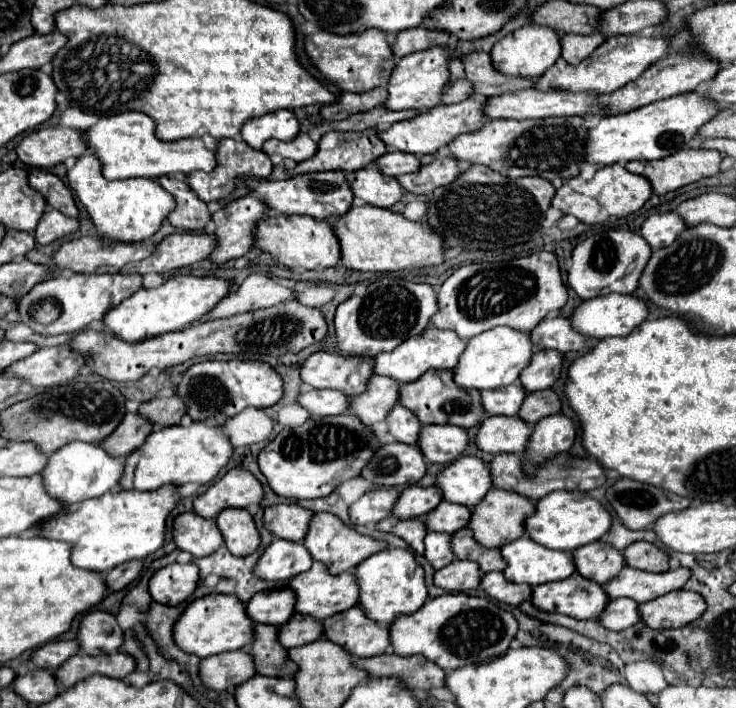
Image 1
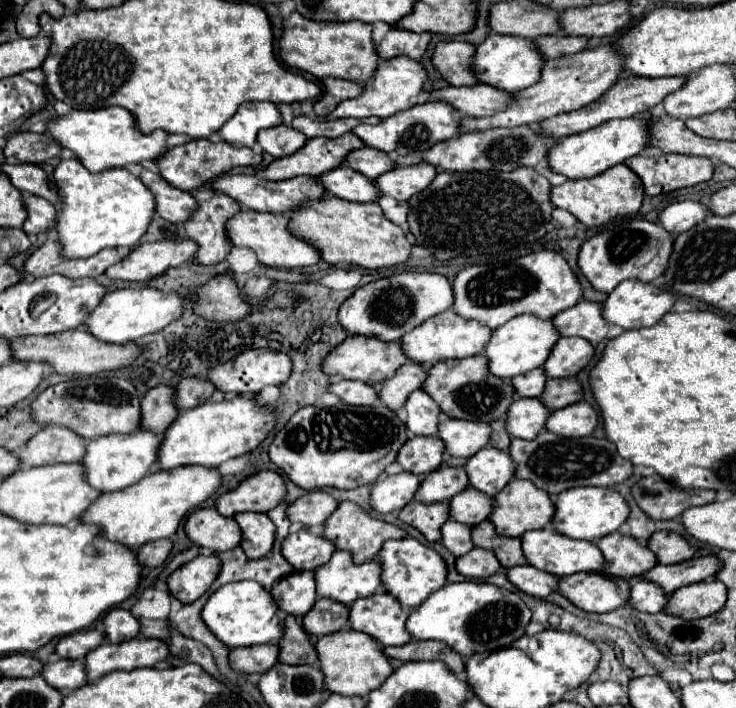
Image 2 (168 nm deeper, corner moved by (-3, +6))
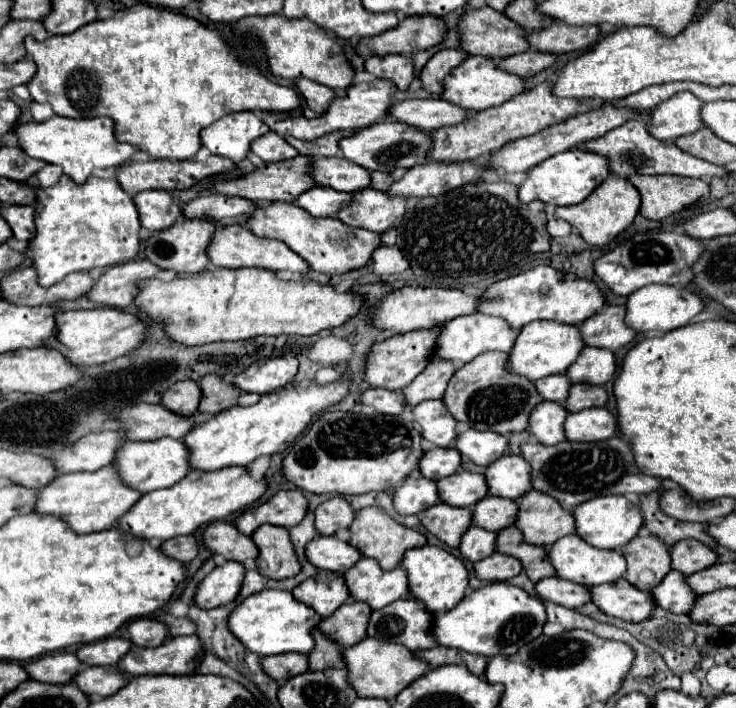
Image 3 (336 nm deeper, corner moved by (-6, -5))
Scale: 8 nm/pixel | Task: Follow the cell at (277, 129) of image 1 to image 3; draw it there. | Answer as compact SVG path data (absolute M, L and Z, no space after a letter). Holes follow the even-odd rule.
M253 112L227 114L211 124L211 128L201 130L201 146L211 154L239 162L247 156L251 142L265 132L269 132L269 128Z

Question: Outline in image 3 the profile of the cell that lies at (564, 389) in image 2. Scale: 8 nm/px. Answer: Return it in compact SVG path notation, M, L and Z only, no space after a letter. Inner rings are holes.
M573 384L569 398L565 402L569 412L579 412L593 406L605 406L607 390L605 386L591 386L591 384Z

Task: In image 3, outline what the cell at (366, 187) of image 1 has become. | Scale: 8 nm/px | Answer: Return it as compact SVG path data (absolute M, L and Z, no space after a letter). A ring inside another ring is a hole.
M313 186L297 198L297 204L311 216L325 218L325 216L335 216L335 212L339 212L339 208L347 204L347 200L351 200L351 194L347 192L335 192L333 188Z

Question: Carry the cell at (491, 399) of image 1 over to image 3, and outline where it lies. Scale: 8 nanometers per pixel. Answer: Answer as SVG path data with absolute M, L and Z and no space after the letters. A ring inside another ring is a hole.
M559 374L559 376L547 376L543 380L537 380L535 382L535 388L539 390L539 394L545 398L545 400L553 400L553 402L559 402L563 404L569 396L569 388L571 388L571 380L565 376L565 374Z

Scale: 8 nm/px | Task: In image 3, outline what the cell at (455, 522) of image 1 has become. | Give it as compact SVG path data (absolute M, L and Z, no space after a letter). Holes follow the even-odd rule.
M485 496L473 508L473 524L499 532L515 524L517 512L519 512L519 504L515 500L499 498L499 496Z

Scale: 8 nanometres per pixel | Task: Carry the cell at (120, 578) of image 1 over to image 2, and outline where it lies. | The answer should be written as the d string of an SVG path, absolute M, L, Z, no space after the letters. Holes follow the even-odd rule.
M170 539L168 541L154 541L154 543L148 543L148 545L142 545L136 551L136 559L144 567L158 567L168 557L170 549L172 549Z

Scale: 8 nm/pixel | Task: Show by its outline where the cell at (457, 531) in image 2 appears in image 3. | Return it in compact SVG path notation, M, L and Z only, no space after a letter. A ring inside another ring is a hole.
M473 524L469 532L463 534L459 550L467 560L479 562L495 552L495 538L497 538L497 532L491 532Z

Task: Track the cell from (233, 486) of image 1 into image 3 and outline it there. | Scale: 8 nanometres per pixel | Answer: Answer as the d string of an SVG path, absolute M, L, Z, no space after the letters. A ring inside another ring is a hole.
M281 490L265 504L245 510L237 518L235 526L247 536L251 536L263 524L291 528L291 526L299 524L299 520L305 518L307 506L309 506L309 502L299 490Z

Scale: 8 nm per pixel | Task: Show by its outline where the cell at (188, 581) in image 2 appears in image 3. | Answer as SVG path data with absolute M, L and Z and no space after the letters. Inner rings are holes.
M225 562L217 566L197 588L195 604L199 608L217 608L237 598L241 582L245 578L245 566L239 562Z

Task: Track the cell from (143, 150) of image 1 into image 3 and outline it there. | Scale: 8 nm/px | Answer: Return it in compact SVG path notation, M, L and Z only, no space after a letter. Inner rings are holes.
M53 116L45 122L19 124L15 128L15 136L17 136L17 146L25 154L29 154L31 158L43 160L47 164L61 166L63 174L69 176L75 184L83 184L91 176L91 170L95 168L117 168L129 162L131 154L137 152L135 146L121 144L115 140L113 122L107 118L73 120L73 118Z

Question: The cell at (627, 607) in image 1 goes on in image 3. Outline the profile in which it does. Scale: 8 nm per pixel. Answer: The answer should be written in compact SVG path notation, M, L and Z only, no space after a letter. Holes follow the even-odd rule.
M671 570L665 576L665 580L659 586L653 588L653 598L655 598L657 606L663 608L663 610L687 614L687 612L691 612L691 608L697 600L697 594L687 584L685 574Z

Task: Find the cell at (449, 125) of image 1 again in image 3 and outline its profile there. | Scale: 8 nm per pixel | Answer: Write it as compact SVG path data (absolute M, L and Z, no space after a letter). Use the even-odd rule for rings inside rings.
M385 120L379 124L371 124L367 128L355 130L351 136L339 142L339 150L347 160L359 164L365 170L389 172L391 168L413 168L415 164L423 164L427 152L431 150L431 138L427 132L419 128L407 128L407 124L395 124L395 120Z

